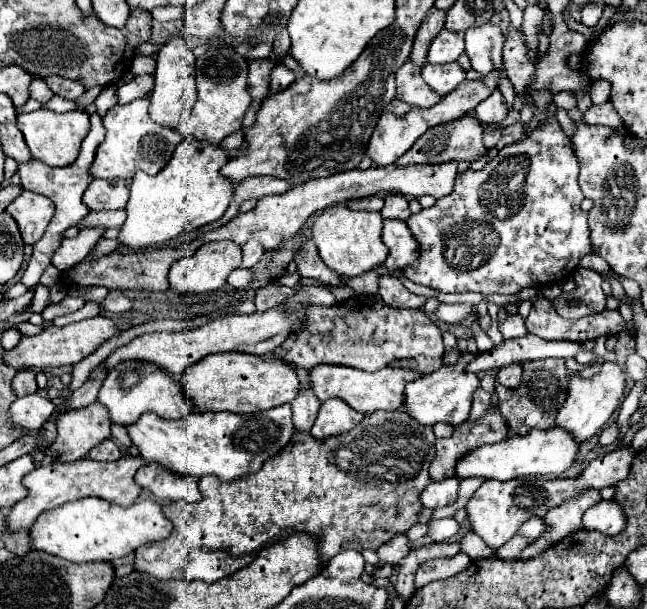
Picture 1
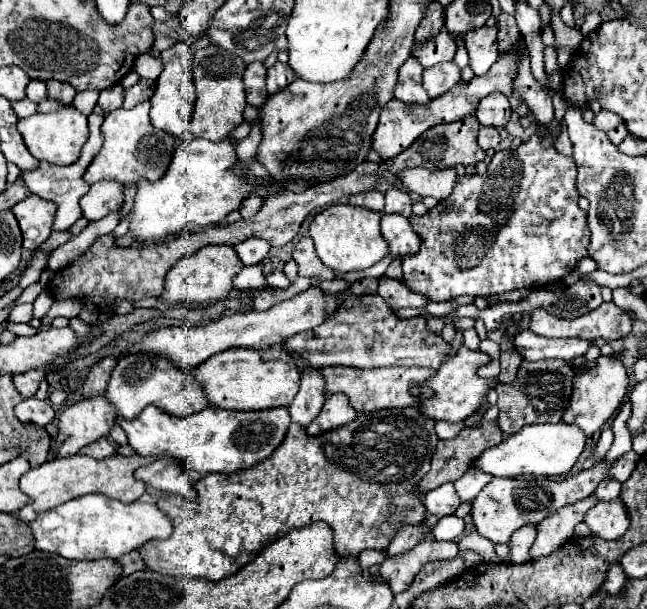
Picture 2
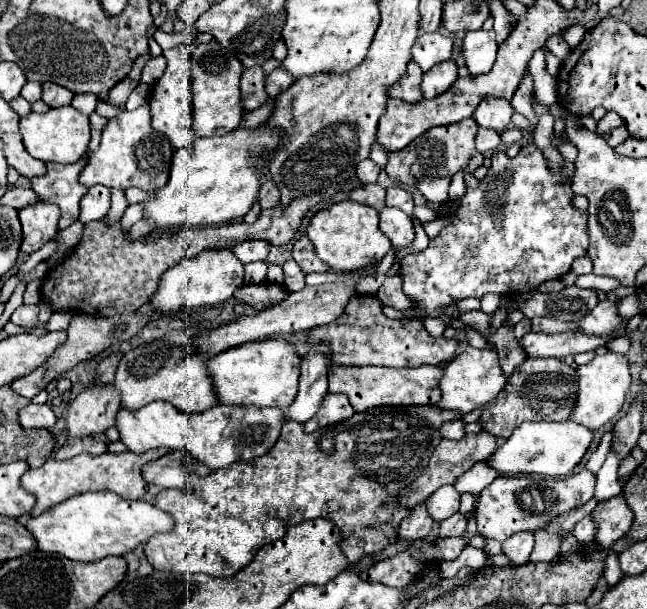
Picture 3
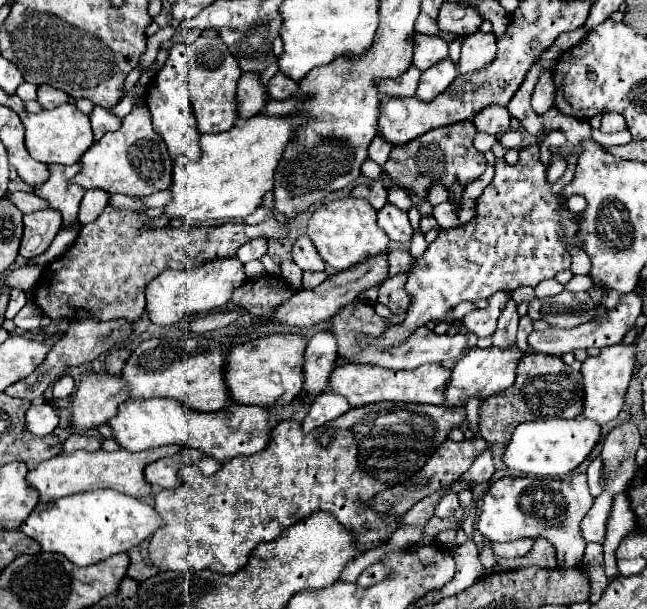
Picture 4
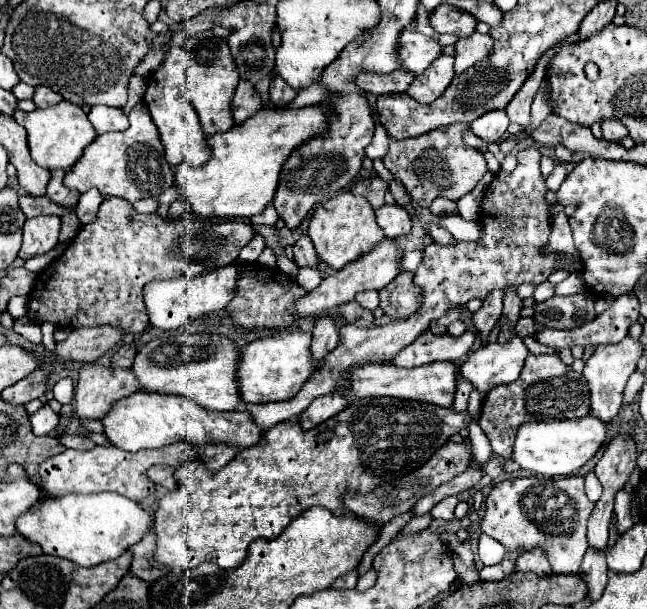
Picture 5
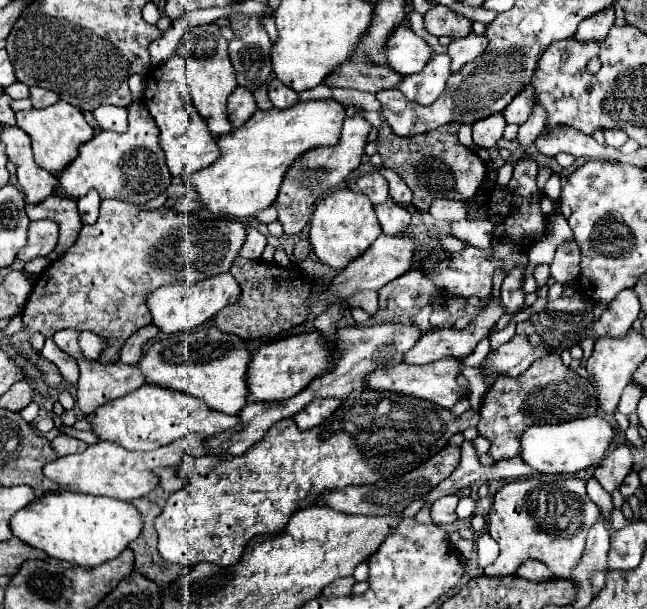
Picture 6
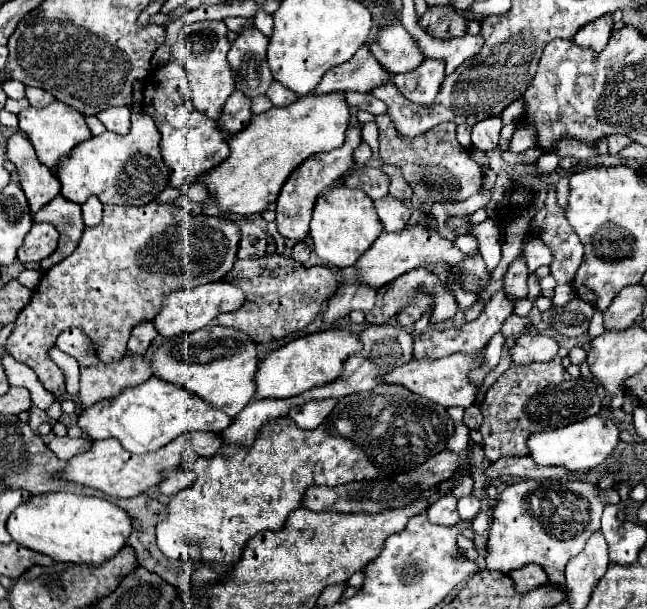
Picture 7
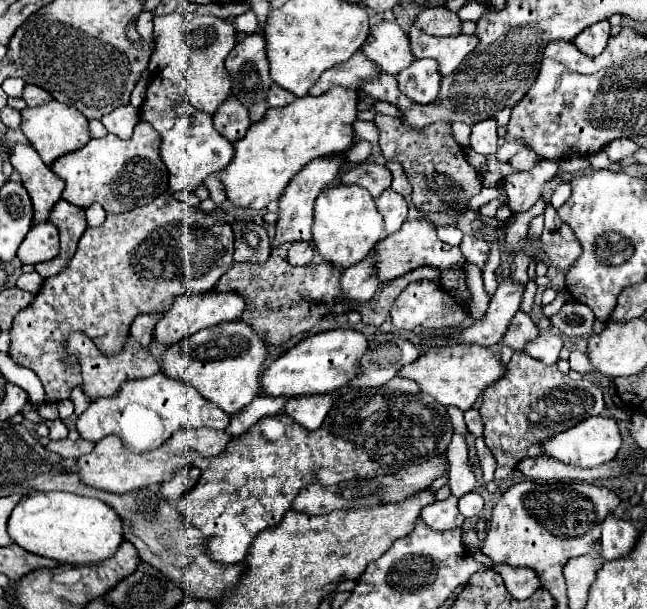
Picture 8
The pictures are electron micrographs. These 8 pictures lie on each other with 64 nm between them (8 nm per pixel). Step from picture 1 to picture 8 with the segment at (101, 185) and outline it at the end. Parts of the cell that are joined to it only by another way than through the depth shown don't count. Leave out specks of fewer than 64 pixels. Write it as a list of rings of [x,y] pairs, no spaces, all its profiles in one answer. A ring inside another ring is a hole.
[[[96,202],[96,204],[90,204],[84,212],[86,212],[88,226],[100,226],[100,224],[104,222],[106,212],[104,212],[104,208],[100,208],[100,204],[98,204],[98,202]]]

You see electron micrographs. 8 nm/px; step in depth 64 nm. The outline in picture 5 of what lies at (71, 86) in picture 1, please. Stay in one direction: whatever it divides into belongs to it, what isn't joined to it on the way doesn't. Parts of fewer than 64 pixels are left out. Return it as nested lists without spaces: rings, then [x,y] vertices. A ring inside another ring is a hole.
[[[38,86],[32,100],[34,100],[34,104],[36,104],[38,108],[48,108],[48,106],[56,106],[56,104],[62,102],[64,98],[62,98],[58,92],[50,90],[48,86]]]

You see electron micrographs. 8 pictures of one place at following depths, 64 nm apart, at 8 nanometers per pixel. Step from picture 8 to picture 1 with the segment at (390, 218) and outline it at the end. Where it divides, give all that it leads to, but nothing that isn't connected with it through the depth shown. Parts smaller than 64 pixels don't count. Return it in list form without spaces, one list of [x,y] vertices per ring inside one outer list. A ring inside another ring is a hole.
[[[386,220],[384,230],[382,230],[382,240],[390,250],[390,254],[384,262],[390,272],[410,266],[420,252],[412,232],[408,230],[406,222],[402,222],[402,220]]]

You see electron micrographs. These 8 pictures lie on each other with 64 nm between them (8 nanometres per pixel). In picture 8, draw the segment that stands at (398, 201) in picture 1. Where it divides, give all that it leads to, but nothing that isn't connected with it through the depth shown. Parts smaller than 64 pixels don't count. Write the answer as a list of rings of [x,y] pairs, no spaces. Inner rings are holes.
[[[386,162],[386,168],[392,172],[392,186],[390,186],[390,188],[392,188],[394,192],[402,194],[404,198],[410,198],[412,188],[410,188],[410,184],[408,184],[408,178],[404,176],[402,166],[396,164],[396,162]]]

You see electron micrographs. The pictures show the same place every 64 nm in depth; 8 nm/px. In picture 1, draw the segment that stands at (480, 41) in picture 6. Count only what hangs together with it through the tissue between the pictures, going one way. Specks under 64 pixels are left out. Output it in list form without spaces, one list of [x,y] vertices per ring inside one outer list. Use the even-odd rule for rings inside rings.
[[[484,24],[468,28],[466,36],[466,54],[472,62],[472,68],[480,74],[504,68],[504,34],[500,26]]]

